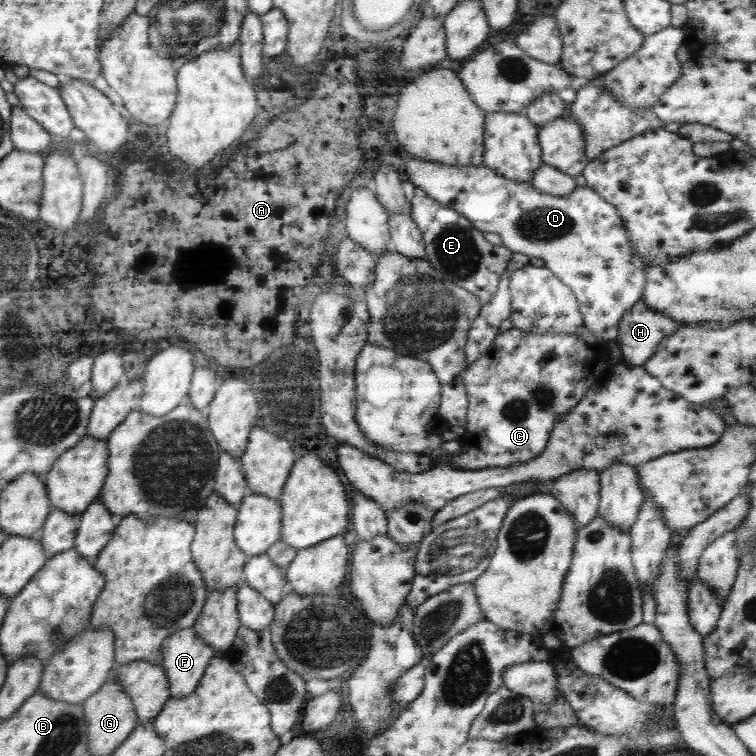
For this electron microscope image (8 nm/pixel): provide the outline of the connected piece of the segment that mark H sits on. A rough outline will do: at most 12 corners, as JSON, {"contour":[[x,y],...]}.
{"contour":[[640,299],[618,323],[623,362],[644,367],[684,323]]}

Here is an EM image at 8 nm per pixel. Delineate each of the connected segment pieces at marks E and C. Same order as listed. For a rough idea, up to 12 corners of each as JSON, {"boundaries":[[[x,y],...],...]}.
{"boundaries":[[[415,188],[426,259],[485,306],[513,252]],[[498,332],[466,366],[447,466],[545,450],[595,378],[592,332]]]}

